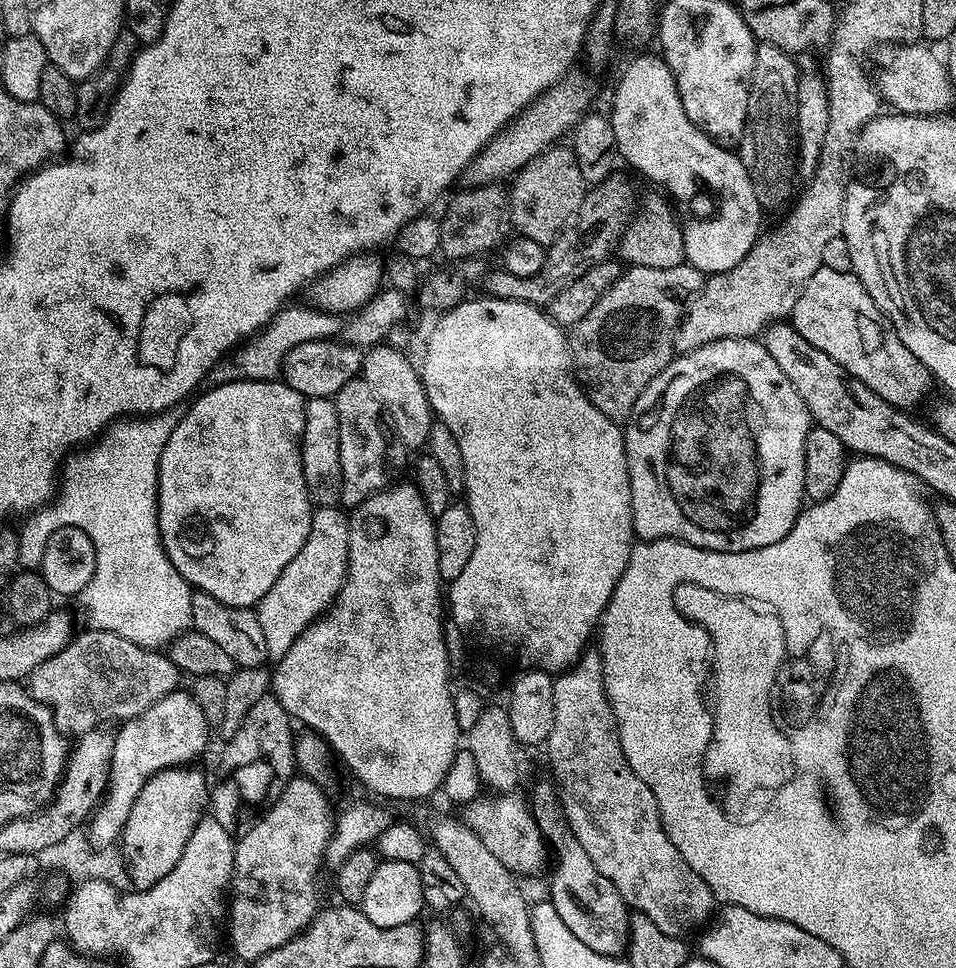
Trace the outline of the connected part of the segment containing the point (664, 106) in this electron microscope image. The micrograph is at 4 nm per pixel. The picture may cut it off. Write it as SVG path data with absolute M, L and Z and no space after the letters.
M648 54L637 55L640 56L637 60L630 61L625 66L620 81L615 81L614 84L616 97L610 119L614 126L616 151L623 163L625 160L630 167L637 168L646 179L661 184L665 188L663 191L674 201L675 211L682 221L684 230L685 261L705 274L725 272L738 266L738 262L746 258L746 254L756 245L762 232L762 209L754 194L750 174L746 174L735 151L711 140L702 129L694 126L694 122L690 122L690 118L686 118L686 110L682 110L682 98L678 98L674 74L663 55L644 55Z

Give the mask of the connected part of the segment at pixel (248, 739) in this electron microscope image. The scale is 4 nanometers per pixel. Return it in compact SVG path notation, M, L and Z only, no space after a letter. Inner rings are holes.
M274 695L258 698L250 706L242 726L233 736L227 737L224 753L220 756L220 773L210 788L210 812L222 826L235 829L236 819L244 804L273 804L292 781L296 768L293 721L282 710L282 702Z

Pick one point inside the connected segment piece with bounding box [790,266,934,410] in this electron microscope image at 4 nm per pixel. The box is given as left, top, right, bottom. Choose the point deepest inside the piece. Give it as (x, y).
(835, 312)

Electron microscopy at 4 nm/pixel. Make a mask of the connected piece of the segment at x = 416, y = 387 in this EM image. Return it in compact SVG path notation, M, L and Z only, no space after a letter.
M387 342L376 344L364 352L362 378L370 390L374 390L374 398L378 398L384 408L384 415L395 439L397 436L408 448L423 449L428 442L430 426L434 423L434 413L428 405L417 365L408 361L408 355L407 351L392 348Z

